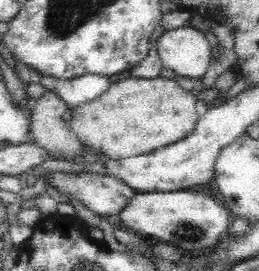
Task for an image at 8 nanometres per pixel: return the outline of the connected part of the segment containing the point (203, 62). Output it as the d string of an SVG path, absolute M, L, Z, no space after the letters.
M186 25L172 30L165 30L155 42L162 66L173 70L176 76L200 78L206 73L212 59L213 44L205 37L205 32Z

